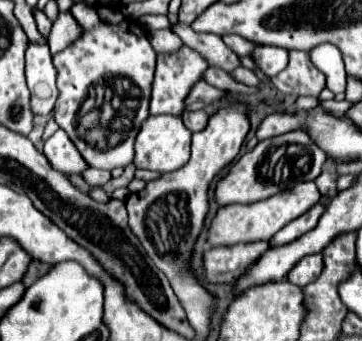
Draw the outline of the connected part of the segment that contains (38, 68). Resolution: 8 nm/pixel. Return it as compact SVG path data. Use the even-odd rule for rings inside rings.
M33 45L25 53L27 57L27 87L31 91L31 111L33 115L49 115L57 101L57 69L53 65L47 45Z

